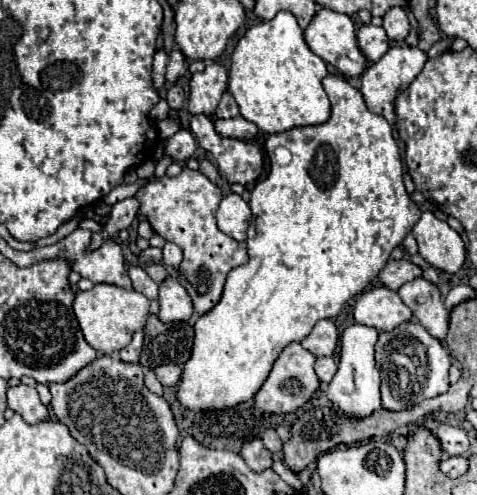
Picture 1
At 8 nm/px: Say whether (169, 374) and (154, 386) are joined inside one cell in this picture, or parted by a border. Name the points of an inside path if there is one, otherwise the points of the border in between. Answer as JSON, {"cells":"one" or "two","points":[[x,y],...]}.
{"cells":"two","points":[[153,369],[153,372],[155,373],[157,380],[159,380],[159,382],[164,387]]}

